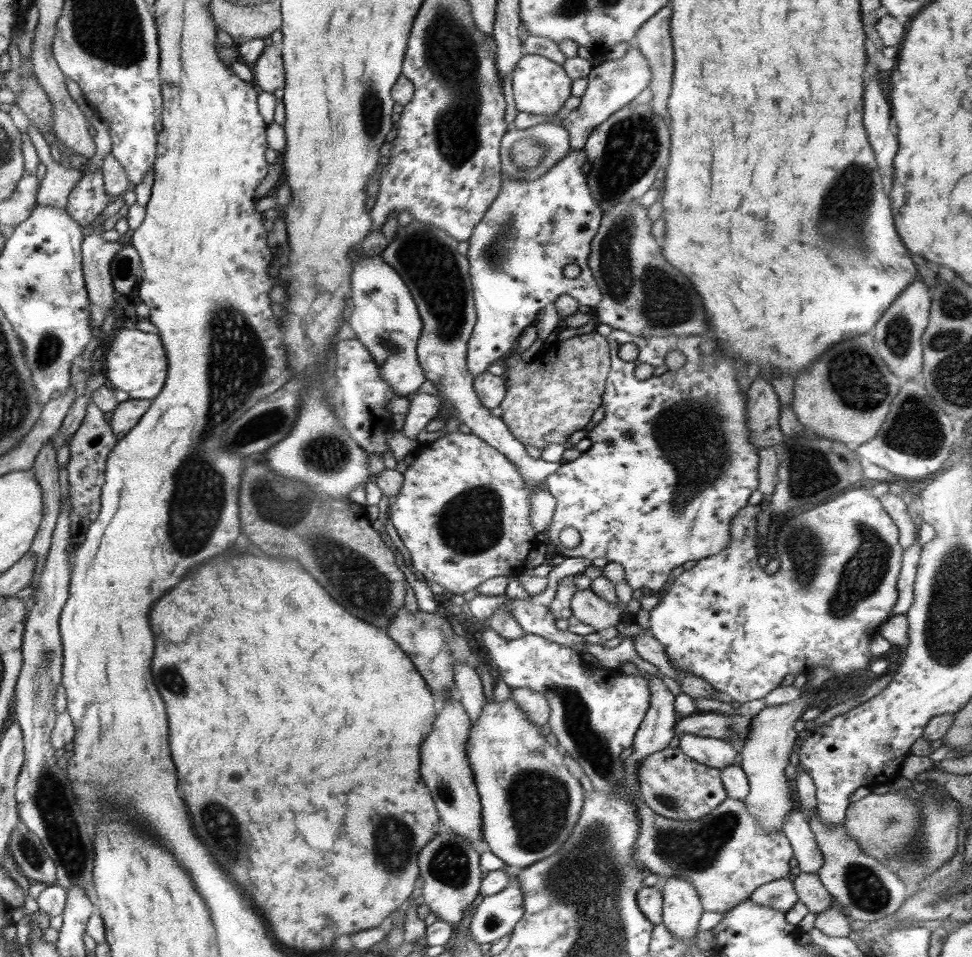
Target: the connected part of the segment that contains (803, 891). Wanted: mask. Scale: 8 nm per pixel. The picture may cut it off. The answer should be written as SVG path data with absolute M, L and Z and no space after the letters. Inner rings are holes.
M800 872L794 880L793 886L799 901L803 902L809 912L815 915L820 914L823 910L830 908L831 904L836 903L830 892L822 886L817 874Z

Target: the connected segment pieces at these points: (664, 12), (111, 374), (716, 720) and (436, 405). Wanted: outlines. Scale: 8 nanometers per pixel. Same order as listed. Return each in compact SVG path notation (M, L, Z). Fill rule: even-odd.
M670 4L663 6L654 16L650 17L636 33L634 41L636 42L638 50L644 55L644 58L650 65L652 71L652 78L649 88L652 91L653 99L648 102L652 110L656 114L660 114L660 118L670 126L670 116L668 116L668 108L666 102L670 96L670 84L672 84L672 72L674 72L674 55L673 55L673 40L671 37L671 14L672 7Z
M122 328L110 350L106 352L103 360L102 371L108 378L108 385L112 389L119 389L127 392L130 397L140 400L151 401L158 397L166 383L167 356L163 348L160 336L151 334L150 332L142 332L140 330L128 330Z
M698 712L683 717L675 724L675 732L687 732L704 738L724 739L738 749L747 740L751 725L751 715L731 715L728 713Z
M424 392L414 393L414 398L409 405L409 411L406 415L402 432L412 440L417 440L417 434L426 428L430 420L436 418L440 414L445 399L432 394L424 394Z

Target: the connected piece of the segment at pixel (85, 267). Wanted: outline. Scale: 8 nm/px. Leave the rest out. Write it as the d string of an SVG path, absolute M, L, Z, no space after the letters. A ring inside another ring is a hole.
M100 214L90 224L92 232L83 238L81 244L82 270L88 298L91 302L90 318L94 332L100 331L105 318L105 310L114 307L113 280L110 263L122 247L122 241L108 242L103 239L100 226L106 218Z

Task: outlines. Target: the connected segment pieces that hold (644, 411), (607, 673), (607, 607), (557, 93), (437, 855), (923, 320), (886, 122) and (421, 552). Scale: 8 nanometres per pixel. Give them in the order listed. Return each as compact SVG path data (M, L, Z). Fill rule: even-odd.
M613 330L607 337L610 350L611 368L607 381L605 383L605 392L602 396L602 406L604 406L604 419L598 423L585 436L590 439L591 447L588 451L581 454L576 460L561 464L558 471L547 476L546 486L557 500L557 505L553 514L552 522L548 525L546 536L548 542L552 542L560 555L563 555L568 561L569 566L576 566L578 562L584 560L590 563L594 558L604 558L608 562L617 562L624 567L626 582L633 588L634 592L639 594L643 591L657 594L663 591L664 584L674 568L681 566L688 560L700 560L707 556L719 553L724 548L732 544L732 522L734 514L742 510L748 504L750 494L759 487L758 468L759 457L758 448L748 440L748 427L746 426L746 405L748 400L742 394L738 382L736 382L736 364L730 358L722 358L718 354L718 344L712 340L709 334L685 335L674 337L641 338L622 330ZM624 343L634 343L638 346L638 358L634 362L624 362L617 356L618 348ZM640 364L649 364L654 367L654 372L650 378L638 380L634 377L634 370ZM624 434L631 434L626 438ZM571 526L580 533L581 540L575 548L566 548L558 539L560 531L564 527Z
M485 626L485 630L482 633L482 644L488 650L488 654L490 658L494 660L497 668L501 670L501 676L504 679L506 684L513 688L528 688L533 690L534 692L539 692L541 696L548 701L550 705L550 716L548 722L550 724L551 733L556 736L559 747L562 751L570 754L578 764L584 769L585 774L590 778L592 786L598 792L601 792L604 796L612 796L613 792L615 792L615 788L621 784L621 780L625 777L625 762L620 759L620 754L626 750L626 748L632 747L635 739L636 731L642 722L642 719L646 716L646 711L650 706L650 691L649 691L649 677L641 674L641 675L633 675L633 674L624 674L620 672L619 669L610 669L606 667L595 667L594 665L588 664L575 650L571 648L566 648L561 644L556 644L554 642L550 642L545 638L538 636L537 634L528 634L525 633L522 638L515 639L505 639L502 638L497 632L494 632L490 627Z
M592 589L577 590L571 601L571 613L584 624L589 624L593 632L616 626L627 615L625 606L604 601Z
M524 54L516 63L512 86L516 108L520 112L528 114L541 114L542 116L554 117L565 105L571 95L572 79L566 74L563 65L552 62L538 54Z
M447 830L436 835L418 854L419 877L422 878L422 900L431 912L444 922L458 925L463 914L470 906L481 888L482 872L479 864L480 856L472 848L470 841L462 839L458 834Z
M919 275L906 290L900 293L897 300L886 309L882 318L878 320L878 324L874 326L874 340L876 340L876 348L882 356L882 360L888 364L888 368L896 376L900 376L904 380L912 380L922 370L920 338L928 325L931 301L929 288Z
M874 76L864 92L864 126L876 160L888 178L892 178L892 160L898 150L898 140L890 130L890 112L890 104L878 84L878 78Z
M460 431L420 444L414 456L414 462L403 474L397 500L388 513L410 552L416 572L455 595L474 590L481 582L495 576L522 574L524 561L538 541L530 524L529 496L533 490L524 484L516 466L474 433Z

